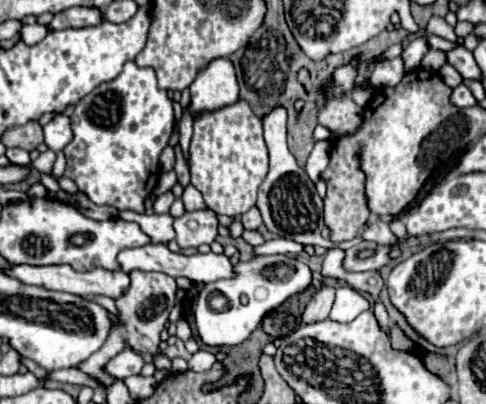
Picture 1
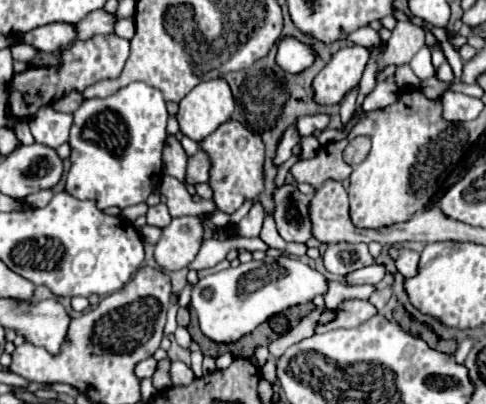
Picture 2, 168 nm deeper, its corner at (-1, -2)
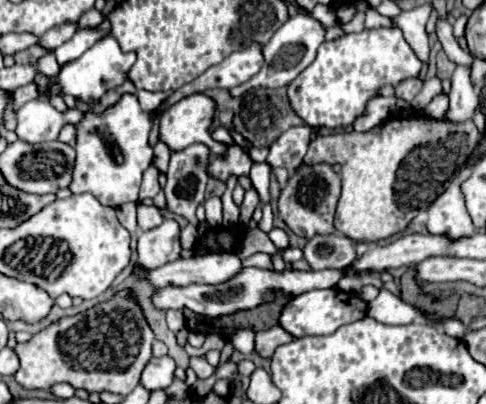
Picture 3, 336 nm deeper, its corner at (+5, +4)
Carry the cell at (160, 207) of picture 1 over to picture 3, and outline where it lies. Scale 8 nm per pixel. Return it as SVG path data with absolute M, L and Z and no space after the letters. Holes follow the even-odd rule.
M145 204L137 206L137 224L141 230L157 228L161 222L163 222L163 216L155 206L145 206Z

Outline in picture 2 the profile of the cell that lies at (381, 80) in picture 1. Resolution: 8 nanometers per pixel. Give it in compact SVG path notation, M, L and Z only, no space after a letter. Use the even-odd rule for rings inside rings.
M313 114L313 116L303 116L297 120L297 128L301 136L307 134L317 134L329 126L329 114Z

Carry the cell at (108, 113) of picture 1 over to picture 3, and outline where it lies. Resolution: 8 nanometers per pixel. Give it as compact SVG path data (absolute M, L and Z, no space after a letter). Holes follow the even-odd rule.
M125 94L103 114L85 114L85 118L75 126L77 160L69 190L73 194L89 192L103 206L111 208L125 202L137 202L141 176L153 162L153 148L147 142L151 126L151 114L145 114L137 102L137 96L131 94Z

